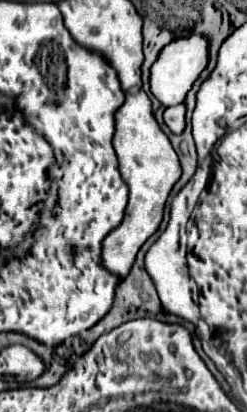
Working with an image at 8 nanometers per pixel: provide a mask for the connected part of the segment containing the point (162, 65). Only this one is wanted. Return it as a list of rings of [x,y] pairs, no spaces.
[[[191,35],[191,37],[183,37],[183,39],[175,39],[173,43],[169,43],[159,59],[155,61],[155,65],[151,67],[151,93],[161,101],[161,105],[171,107],[171,105],[179,105],[185,101],[187,91],[191,89],[191,85],[195,83],[195,79],[201,75],[201,71],[207,65],[207,39],[199,37],[199,35]]]

